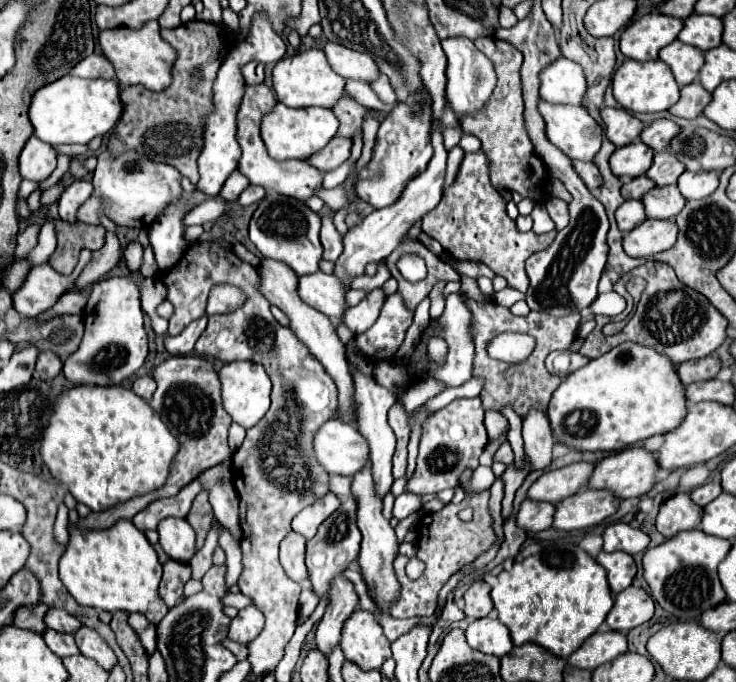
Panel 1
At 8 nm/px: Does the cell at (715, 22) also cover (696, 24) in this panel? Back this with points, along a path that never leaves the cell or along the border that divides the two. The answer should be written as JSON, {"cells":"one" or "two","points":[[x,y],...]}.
{"cells":"one","points":[[711,29]]}

